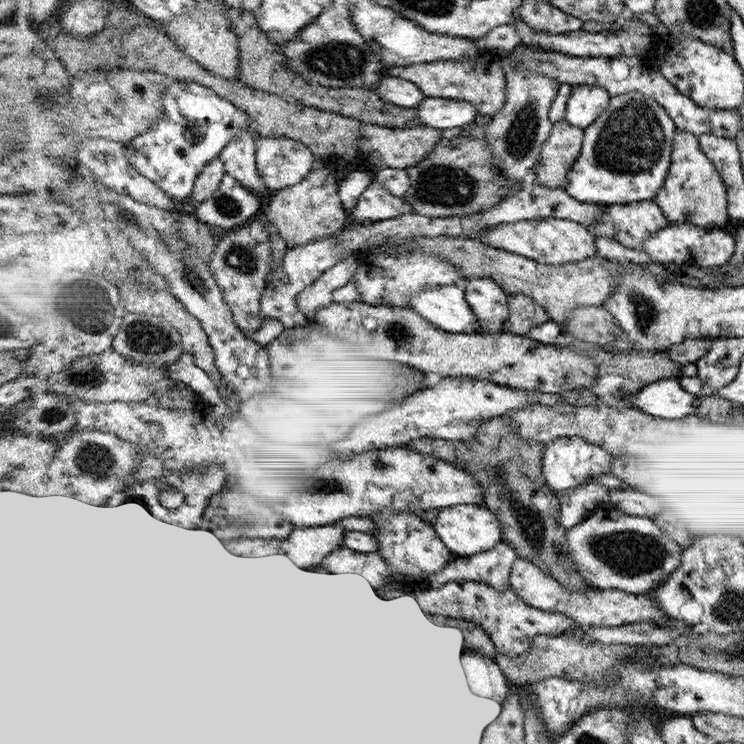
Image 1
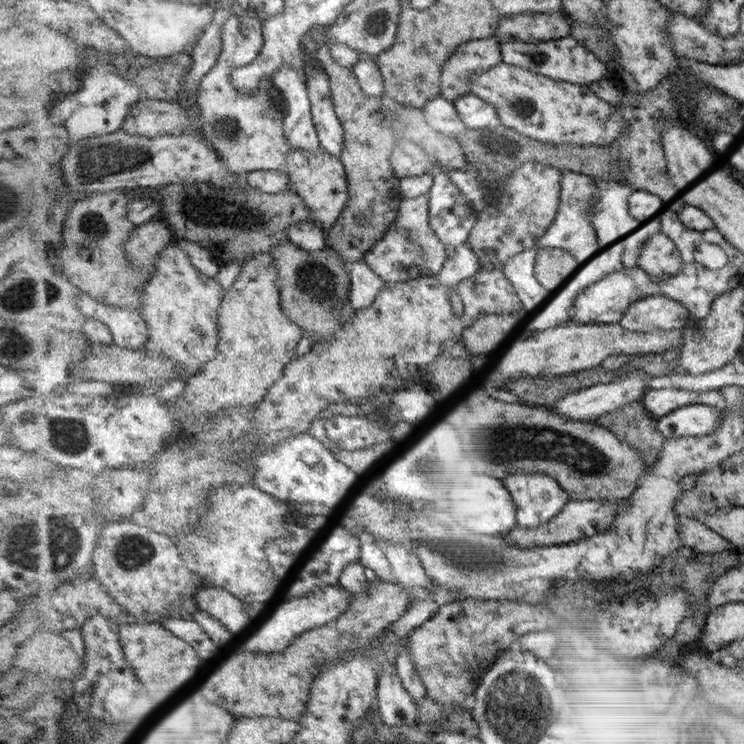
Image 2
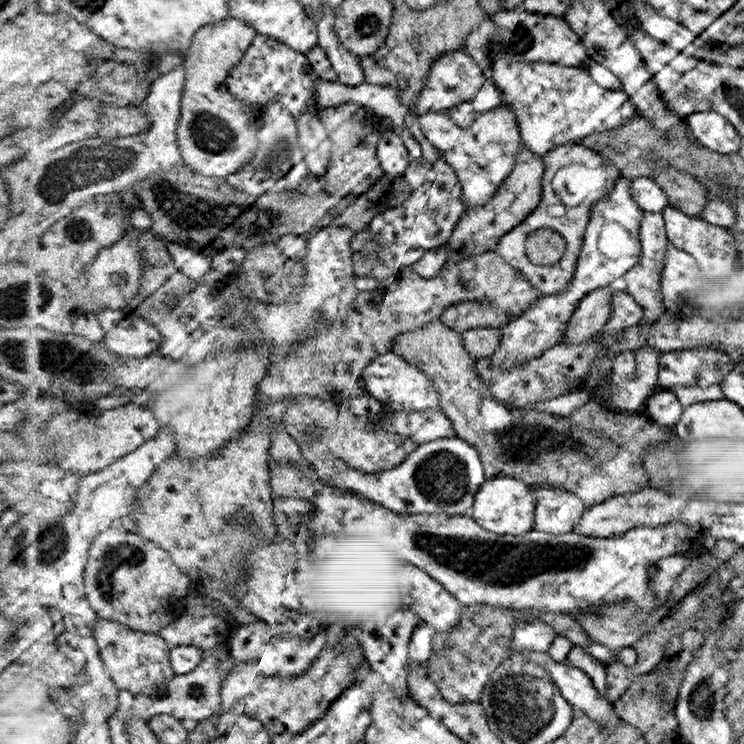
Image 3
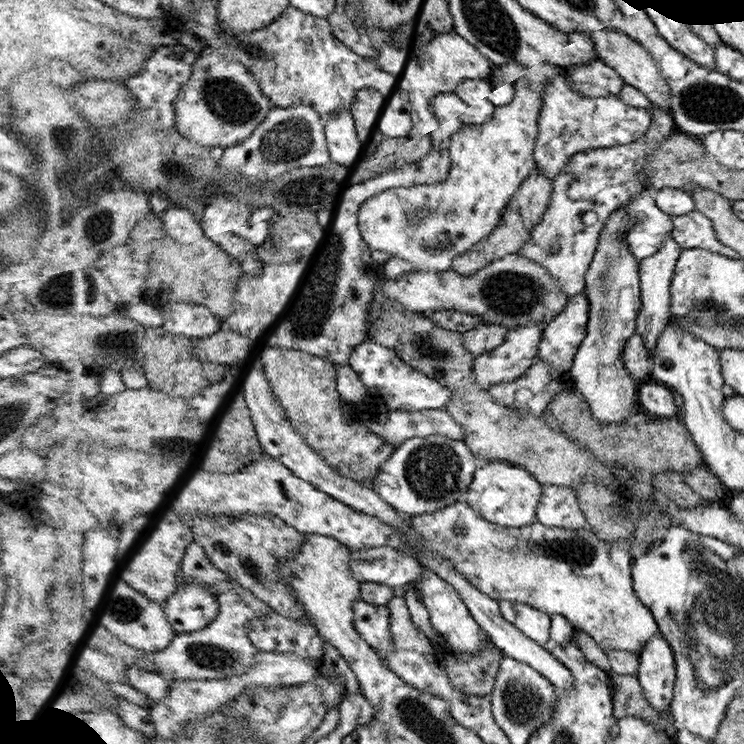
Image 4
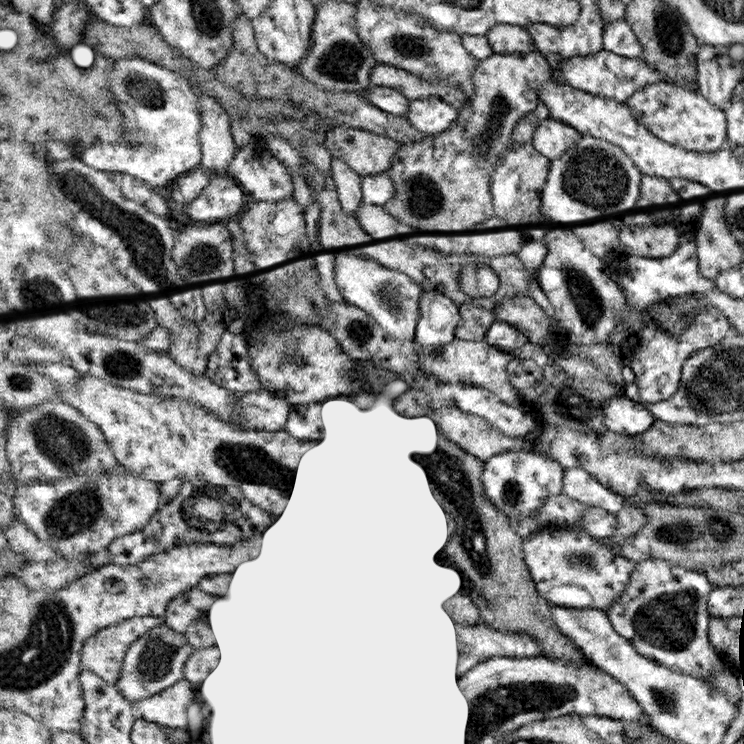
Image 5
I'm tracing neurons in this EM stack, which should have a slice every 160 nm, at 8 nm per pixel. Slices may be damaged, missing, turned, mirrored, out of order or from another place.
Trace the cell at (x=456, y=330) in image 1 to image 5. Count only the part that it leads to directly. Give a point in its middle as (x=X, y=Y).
(x=392, y=298)

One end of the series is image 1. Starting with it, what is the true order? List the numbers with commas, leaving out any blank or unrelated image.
1, 5, 2, 3, 4

